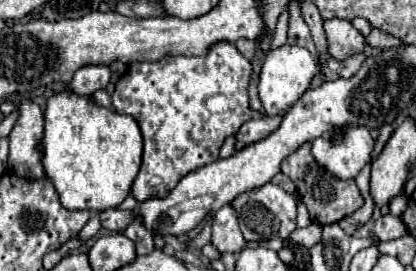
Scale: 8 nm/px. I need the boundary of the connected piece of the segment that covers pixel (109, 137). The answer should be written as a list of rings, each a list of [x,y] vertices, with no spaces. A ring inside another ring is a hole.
[[[72,88],[52,94],[44,112],[44,136],[38,144],[42,166],[52,180],[60,204],[68,210],[116,208],[132,190],[142,164],[142,134],[138,122],[98,106],[92,96],[78,96]]]

